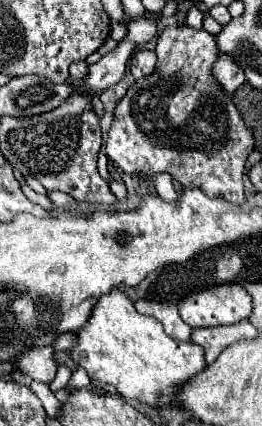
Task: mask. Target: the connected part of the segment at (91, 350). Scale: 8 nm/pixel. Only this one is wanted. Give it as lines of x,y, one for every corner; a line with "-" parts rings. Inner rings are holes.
117,288
97,300
89,320
75,336
77,342
69,350
69,356
85,368
93,380
111,384
123,398
155,410
171,406
175,386
187,382
185,378
195,376
205,366
203,350
199,350
197,344
167,336
155,318
139,314
133,302

